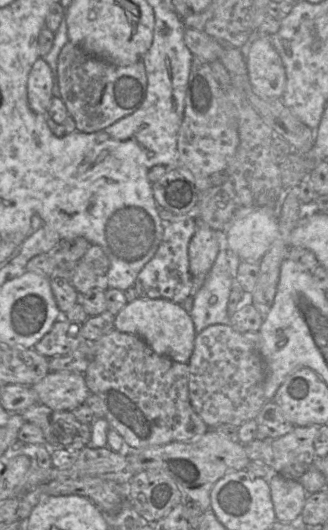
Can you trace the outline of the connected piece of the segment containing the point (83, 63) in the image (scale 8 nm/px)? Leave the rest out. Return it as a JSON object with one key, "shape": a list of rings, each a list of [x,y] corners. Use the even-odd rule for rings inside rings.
{"shape":[[[67,42],[58,57],[60,98],[83,133],[103,130],[135,112],[147,91],[147,75],[142,61],[130,66],[116,66],[92,56],[79,46]]]}

